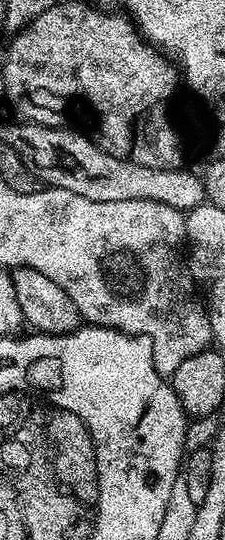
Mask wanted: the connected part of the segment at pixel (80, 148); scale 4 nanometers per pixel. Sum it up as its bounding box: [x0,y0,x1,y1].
[23,125,207,211]

